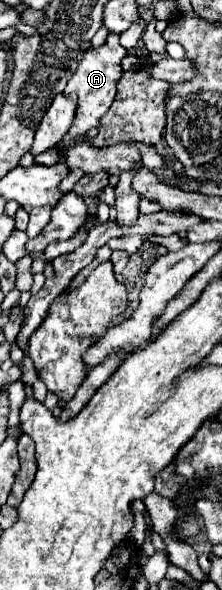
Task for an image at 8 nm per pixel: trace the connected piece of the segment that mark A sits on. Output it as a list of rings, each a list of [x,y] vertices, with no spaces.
[[[111,33],[107,37],[107,43],[103,47],[97,47],[97,49],[87,49],[87,53],[83,55],[79,67],[75,69],[73,77],[67,81],[65,89],[63,89],[63,95],[71,95],[75,93],[77,95],[77,113],[75,113],[75,121],[69,129],[69,133],[63,137],[63,141],[59,141],[59,151],[61,149],[67,149],[67,147],[73,147],[77,143],[83,143],[87,139],[87,131],[91,127],[97,127],[99,125],[99,119],[107,113],[107,109],[111,107],[113,99],[115,99],[115,93],[117,93],[117,81],[121,77],[121,59],[127,55],[125,47],[121,47],[119,43],[119,35],[117,33]]]

